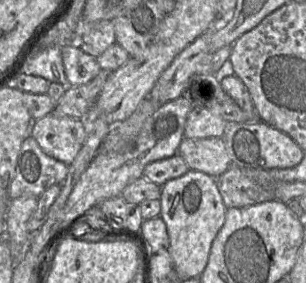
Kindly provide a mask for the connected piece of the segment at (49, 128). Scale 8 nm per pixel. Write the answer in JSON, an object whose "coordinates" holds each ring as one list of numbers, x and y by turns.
{"coordinates":[[51,112,36,121,32,136,45,153,70,165,82,148,86,132,80,119]]}

